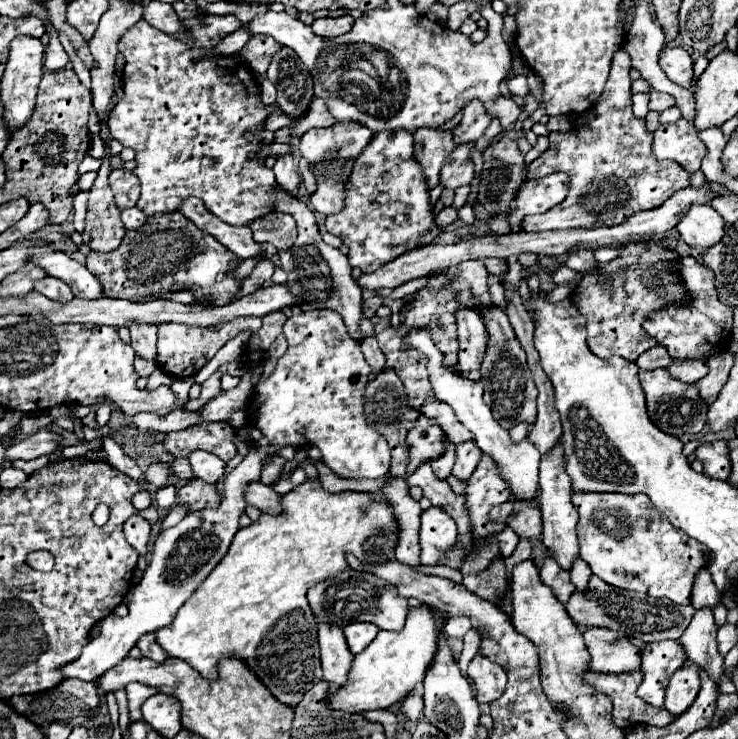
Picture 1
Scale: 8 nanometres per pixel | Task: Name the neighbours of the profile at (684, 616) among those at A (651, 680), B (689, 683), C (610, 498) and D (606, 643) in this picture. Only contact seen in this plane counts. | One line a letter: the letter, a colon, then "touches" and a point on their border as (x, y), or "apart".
A: touches (661, 640)
B: apart
C: touches (639, 592)
D: touches (610, 629)

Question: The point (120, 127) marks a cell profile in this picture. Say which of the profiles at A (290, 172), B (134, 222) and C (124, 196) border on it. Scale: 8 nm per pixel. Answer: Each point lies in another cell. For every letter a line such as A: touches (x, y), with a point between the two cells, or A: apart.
A: touches (274, 176)
B: touches (141, 209)
C: touches (139, 185)

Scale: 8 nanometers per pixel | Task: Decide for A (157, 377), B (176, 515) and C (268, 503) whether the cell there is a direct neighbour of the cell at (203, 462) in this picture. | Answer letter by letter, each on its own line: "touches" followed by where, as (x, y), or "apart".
A: apart
B: apart
C: apart

